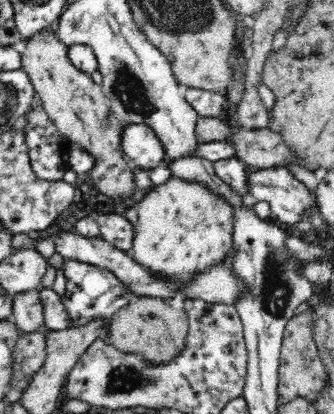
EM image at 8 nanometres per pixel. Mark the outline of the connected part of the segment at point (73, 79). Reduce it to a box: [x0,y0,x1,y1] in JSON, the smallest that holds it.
[21,26,136,198]

